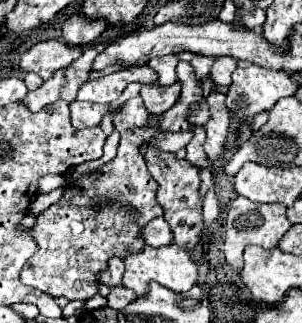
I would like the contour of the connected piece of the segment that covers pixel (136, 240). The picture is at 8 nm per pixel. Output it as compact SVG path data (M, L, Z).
M179 62L177 76L183 82L181 98L173 108L161 114L157 124L149 124L151 114L147 112L141 96L127 100L113 118L115 130L119 132L117 156L97 170L69 182L59 202L37 214L33 240L37 242L39 250L25 262L25 268L21 268L19 278L23 284L53 298L63 296L67 300L89 300L99 292L97 274L107 268L111 256L123 258L145 248L145 242L141 240L141 228L143 224L149 224L149 220L163 216L163 208L155 198L157 182L147 172L141 146L147 146L157 132L189 130L189 104L203 98L201 80L195 78L189 62Z

